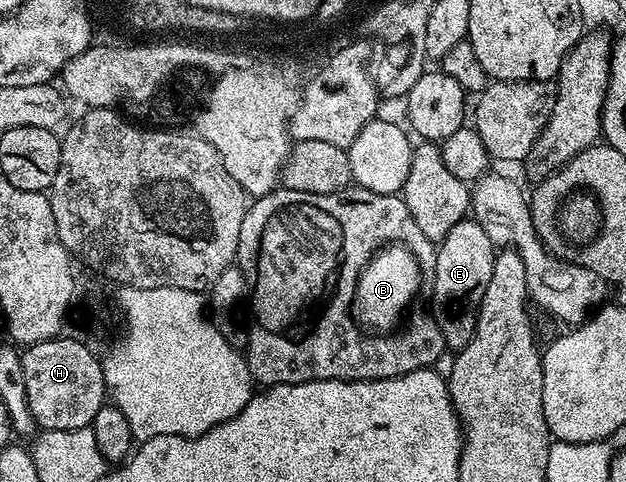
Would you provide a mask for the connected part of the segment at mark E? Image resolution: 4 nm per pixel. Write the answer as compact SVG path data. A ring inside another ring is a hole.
M476 219L455 223L445 238L436 246L437 258L431 274L433 280L433 306L431 312L445 340L446 350L463 348L477 326L477 306L491 281L491 267L497 253L493 241Z

